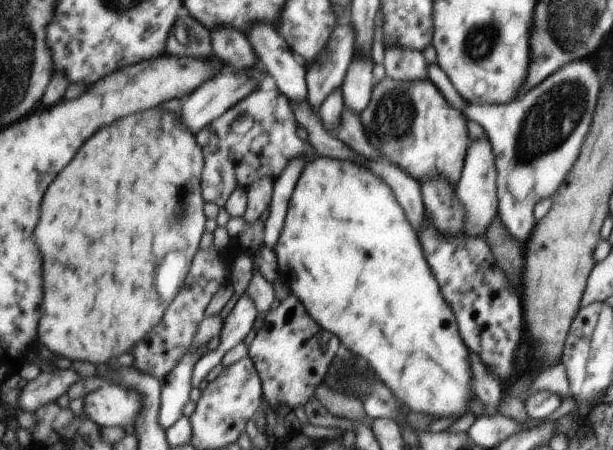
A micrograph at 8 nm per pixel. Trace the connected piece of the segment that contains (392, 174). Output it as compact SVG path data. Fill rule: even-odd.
M379 161L379 163L369 163L371 171L379 171L381 179L391 187L391 191L397 197L398 203L405 210L406 218L410 226L418 233L424 226L424 209L420 187L415 179L410 178L405 171L401 171L393 164Z

